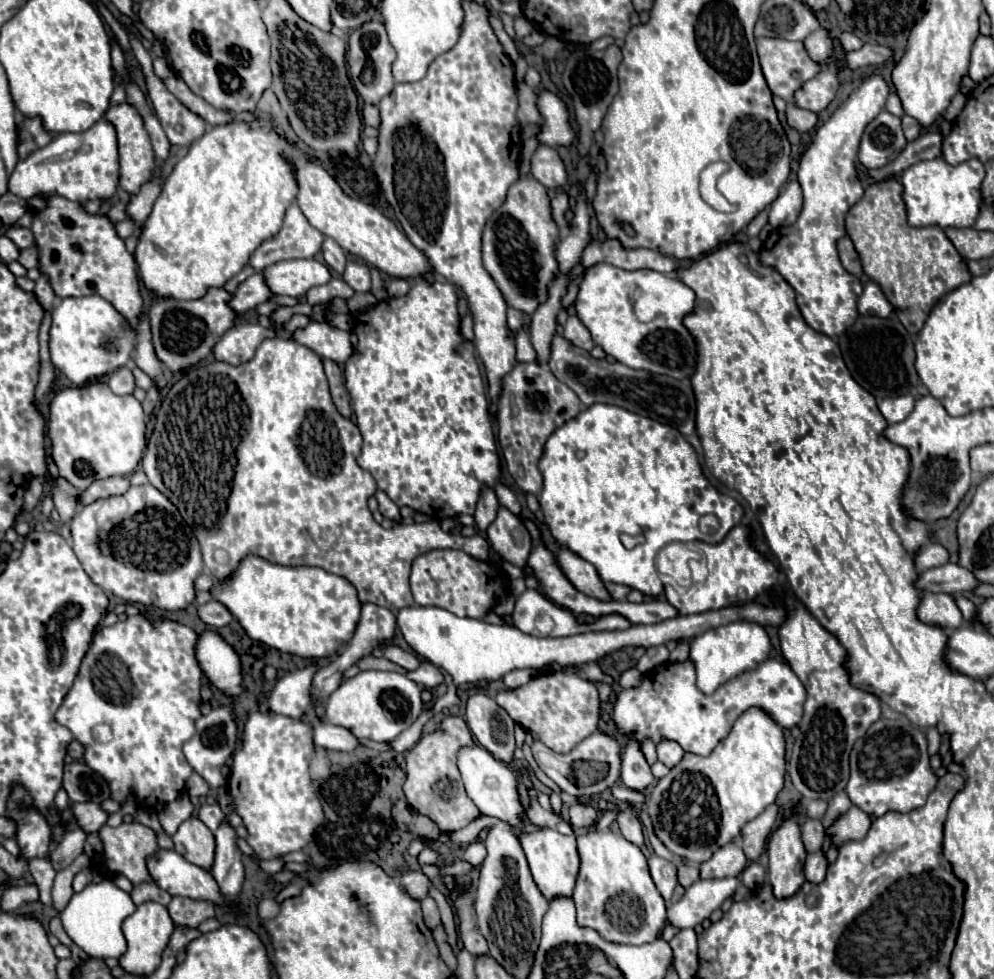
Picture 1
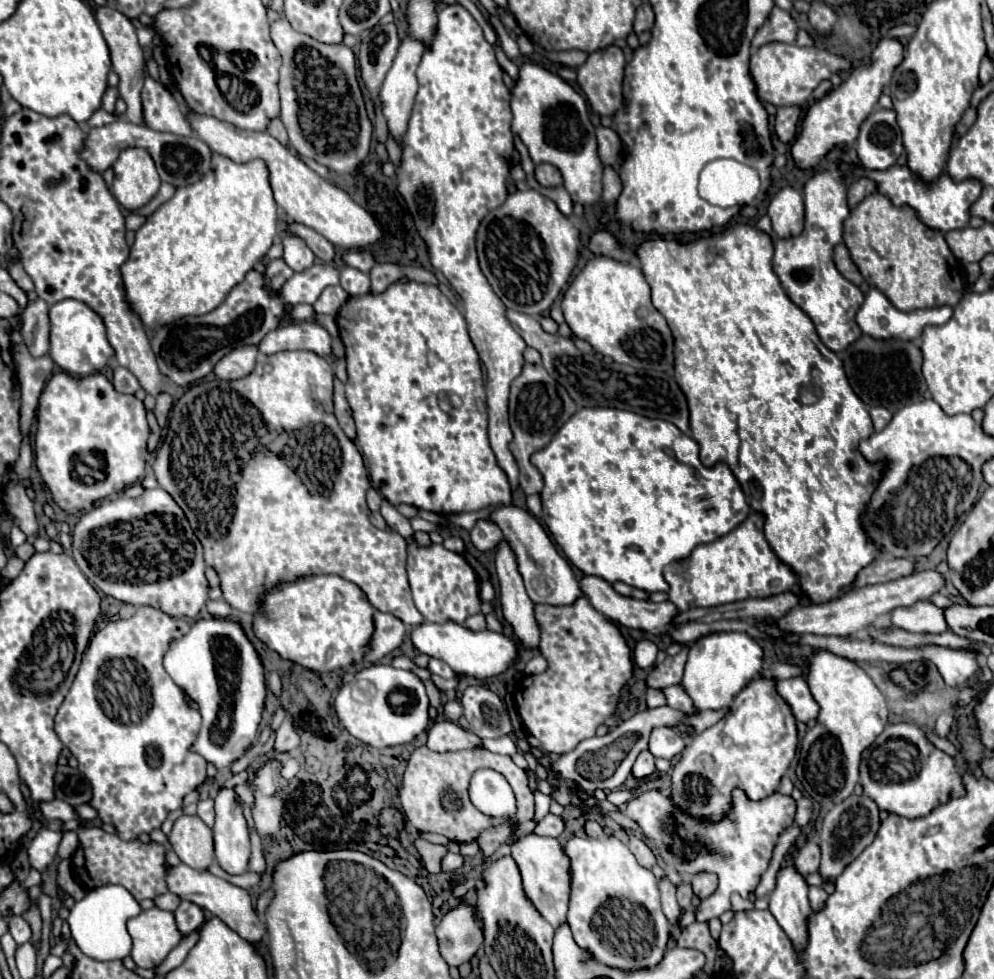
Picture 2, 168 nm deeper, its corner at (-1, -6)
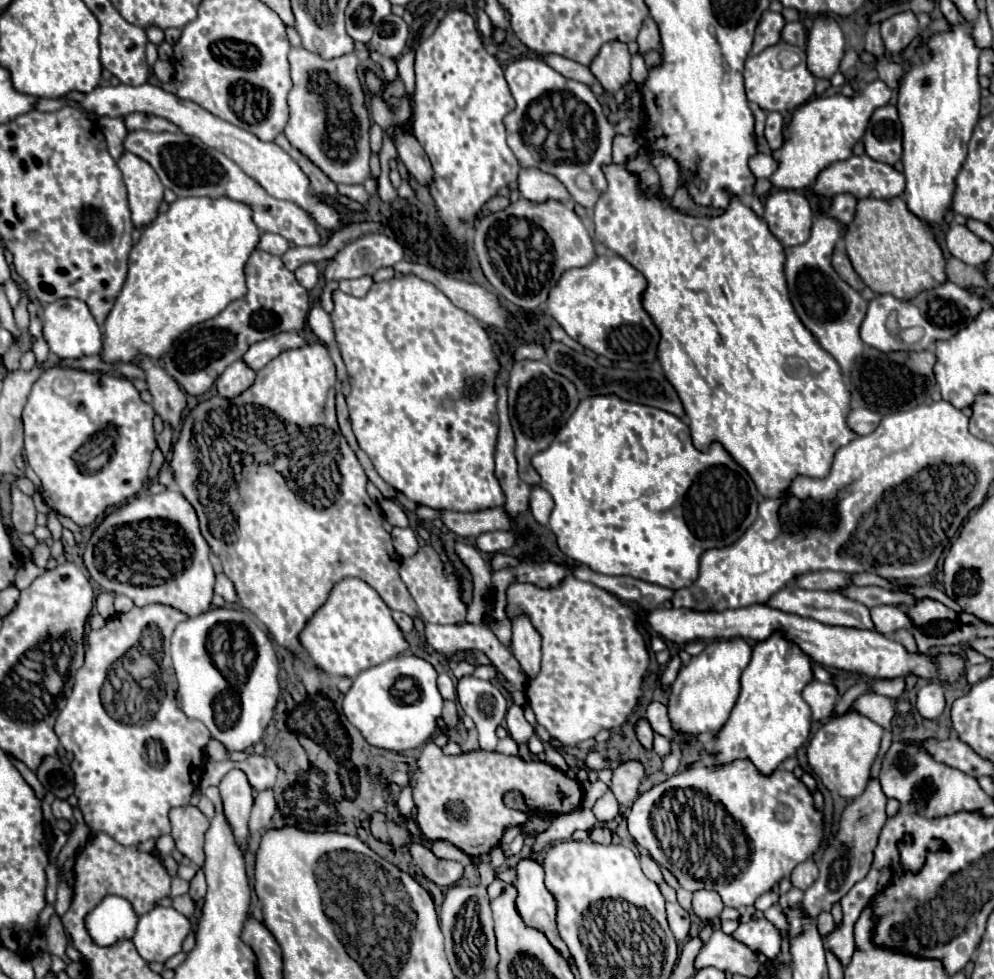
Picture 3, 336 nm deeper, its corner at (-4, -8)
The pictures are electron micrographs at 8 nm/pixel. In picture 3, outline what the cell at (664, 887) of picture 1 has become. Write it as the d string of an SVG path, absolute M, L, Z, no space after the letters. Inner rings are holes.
M666 903L666 913L668 913L668 923L676 941L684 941L690 931L688 911L684 911L678 903Z

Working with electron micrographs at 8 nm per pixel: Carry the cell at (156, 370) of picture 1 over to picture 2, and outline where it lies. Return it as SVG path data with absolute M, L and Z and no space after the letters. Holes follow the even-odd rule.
M167 391L159 393L157 397L157 405L155 405L155 417L159 421L161 427L167 425L167 415L169 415L169 409L171 409L171 395Z

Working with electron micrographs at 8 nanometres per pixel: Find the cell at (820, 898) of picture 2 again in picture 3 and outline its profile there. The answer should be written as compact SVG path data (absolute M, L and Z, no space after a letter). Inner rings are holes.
M820 913L818 921L816 921L816 927L818 927L818 933L822 935L822 939L826 939L826 937L834 931L834 921L832 921L832 915L830 915L830 913Z

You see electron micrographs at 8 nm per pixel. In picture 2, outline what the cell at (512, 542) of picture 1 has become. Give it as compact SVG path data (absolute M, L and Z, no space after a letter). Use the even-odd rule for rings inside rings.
M505 539L497 545L495 565L501 581L501 607L505 619L513 625L513 631L523 647L537 647L539 627L533 615L535 605L525 591L523 577L517 569L517 557Z

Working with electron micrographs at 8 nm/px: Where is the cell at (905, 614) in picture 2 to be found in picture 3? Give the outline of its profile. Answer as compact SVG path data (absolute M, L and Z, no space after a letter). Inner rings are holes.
M878 605L870 609L870 617L874 623L874 629L882 635L890 635L898 629L910 629L910 619L906 615L906 609L900 609L896 605Z

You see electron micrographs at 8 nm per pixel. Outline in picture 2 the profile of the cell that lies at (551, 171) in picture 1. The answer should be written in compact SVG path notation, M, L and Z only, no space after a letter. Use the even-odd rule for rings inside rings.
M541 163L541 165L535 167L535 179L543 187L559 187L559 185L563 185L563 177L561 177L559 169L549 165L549 163Z

